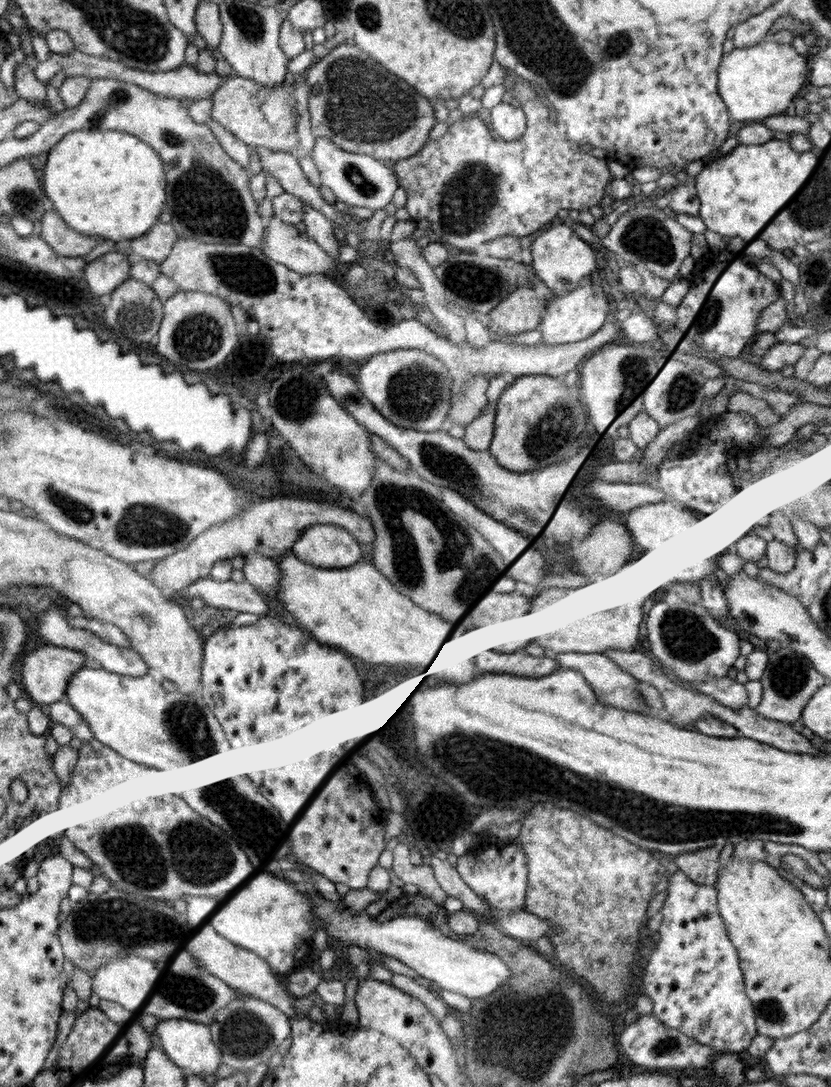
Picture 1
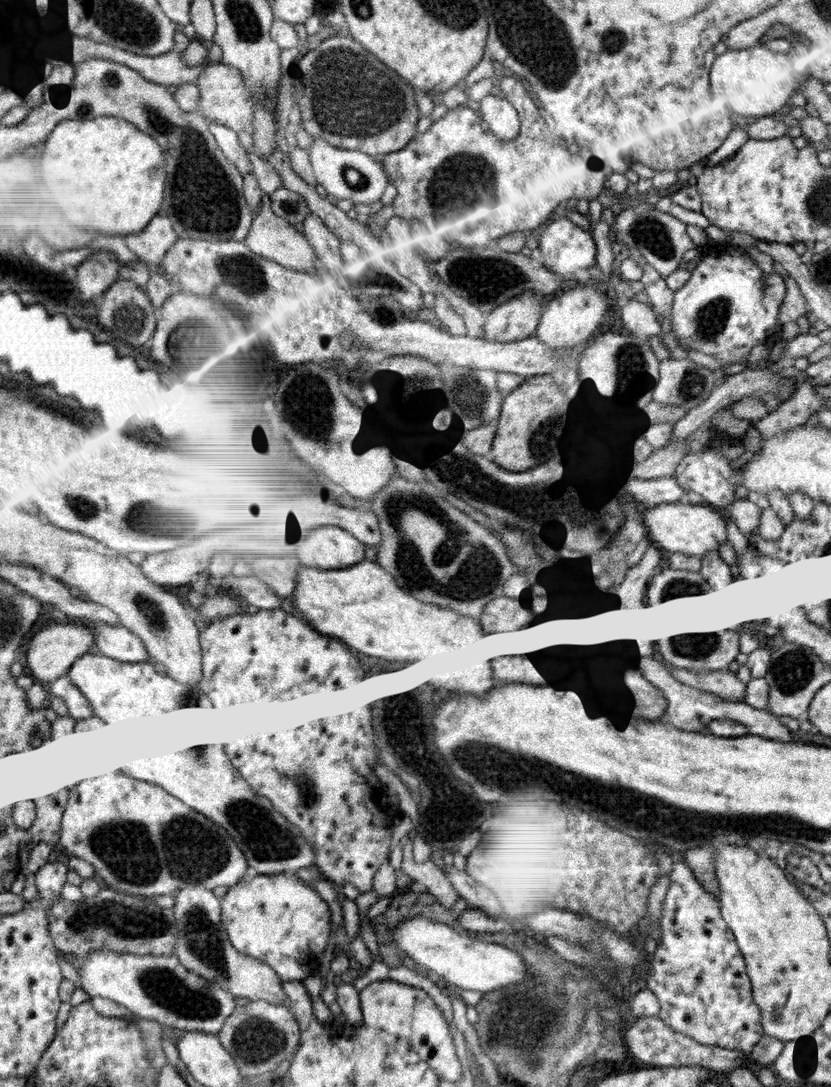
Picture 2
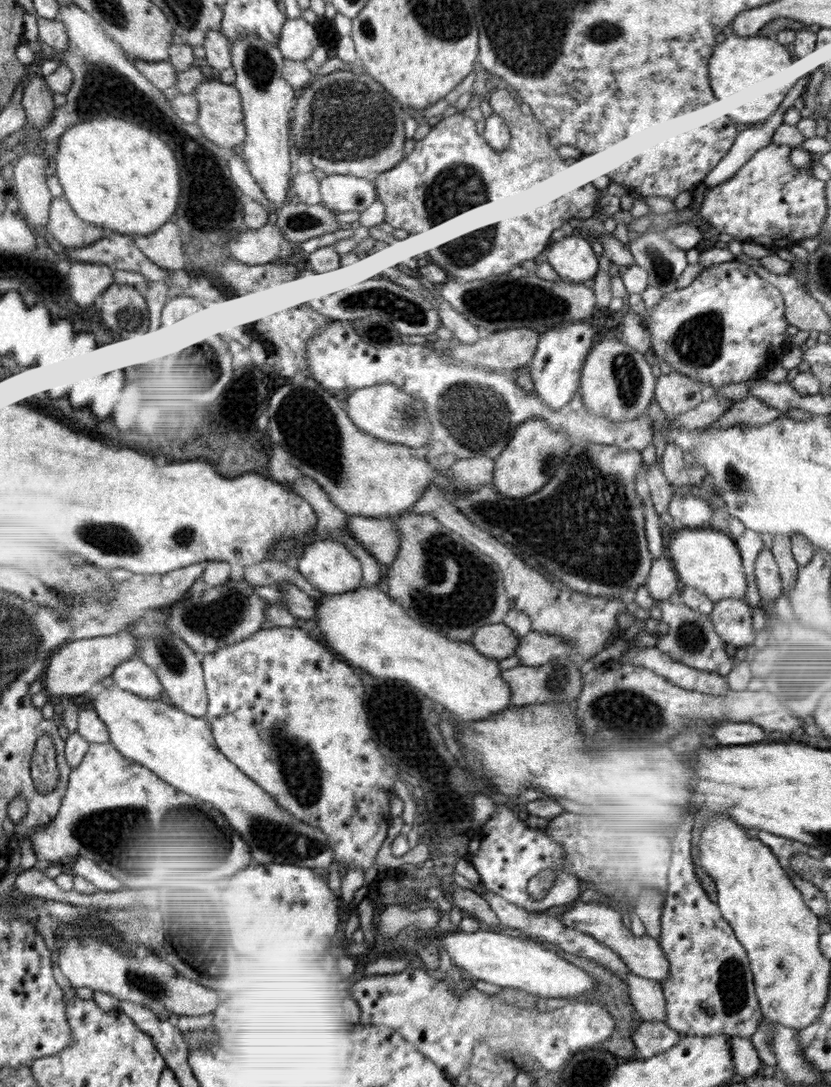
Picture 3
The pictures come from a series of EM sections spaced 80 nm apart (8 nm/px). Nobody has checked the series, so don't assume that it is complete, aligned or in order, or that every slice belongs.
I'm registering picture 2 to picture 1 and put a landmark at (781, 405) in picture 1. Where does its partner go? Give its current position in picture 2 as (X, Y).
(790, 395)

